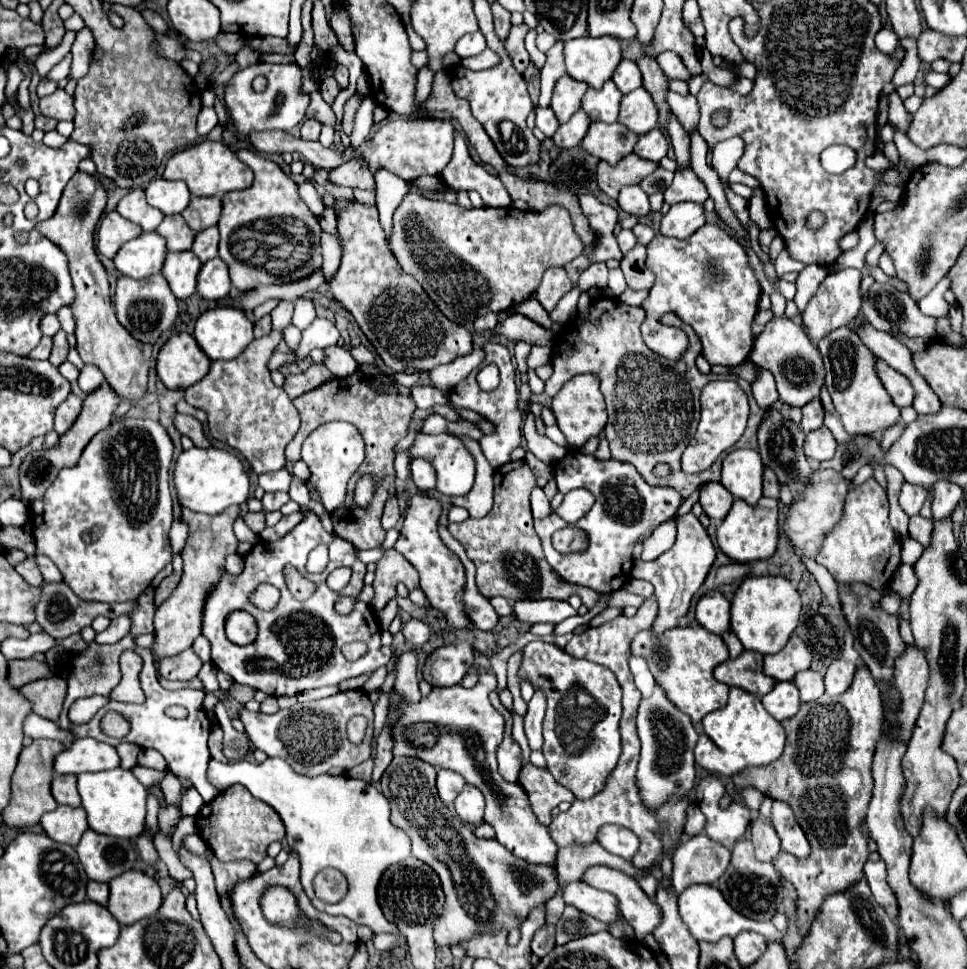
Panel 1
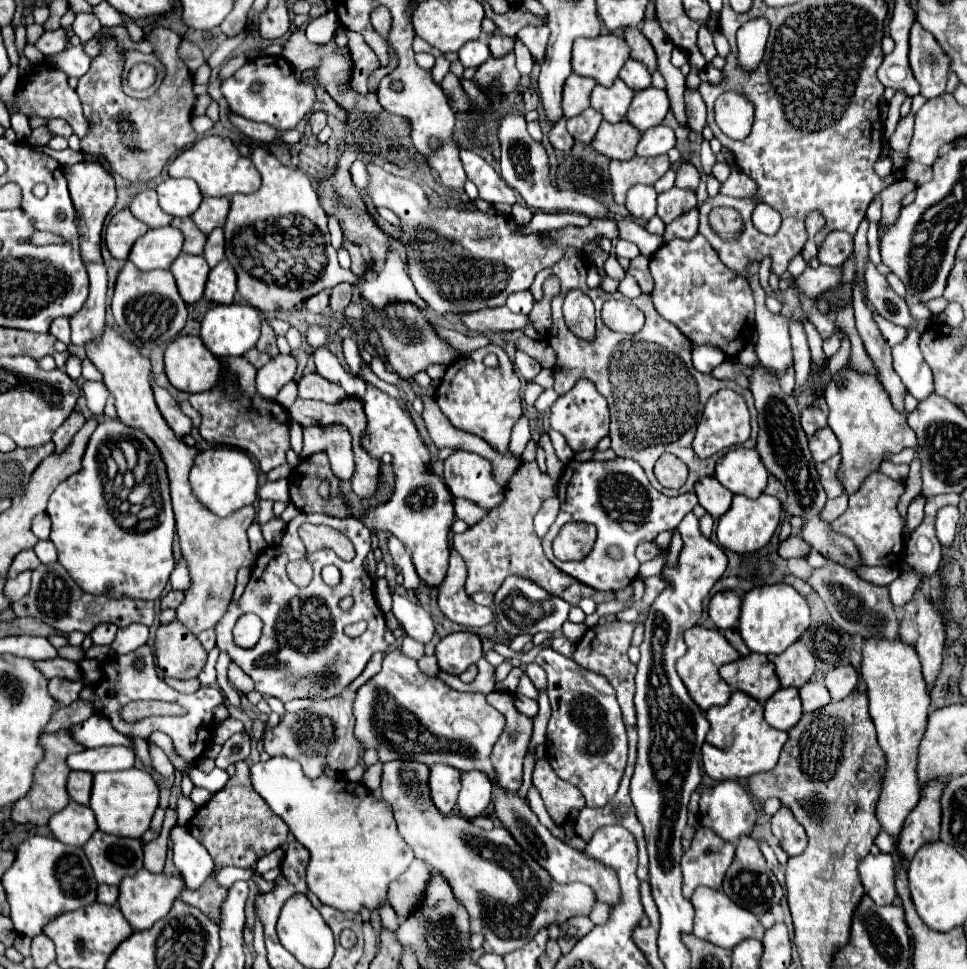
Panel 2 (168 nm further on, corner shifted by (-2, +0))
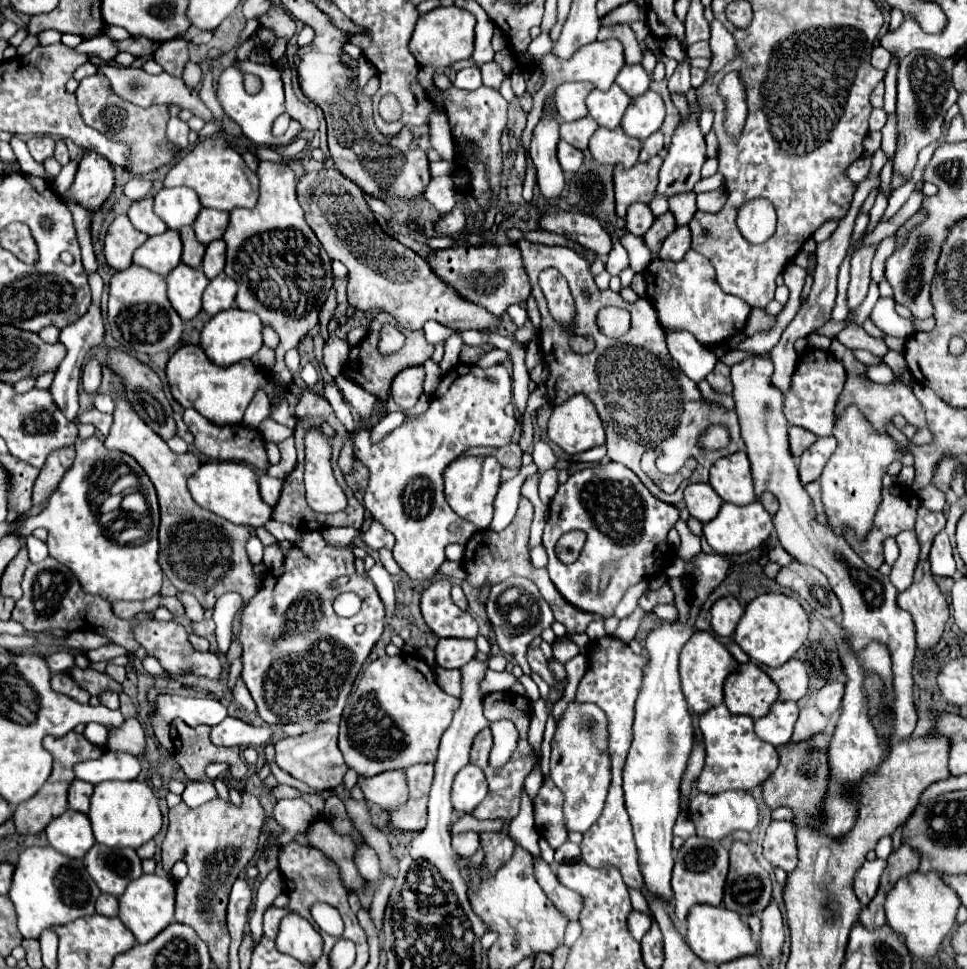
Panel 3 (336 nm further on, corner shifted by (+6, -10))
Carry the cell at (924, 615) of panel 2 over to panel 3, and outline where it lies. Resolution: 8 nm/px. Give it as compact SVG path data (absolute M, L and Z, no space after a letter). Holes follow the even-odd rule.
M929 560L917 562L915 580L897 596L897 604L913 616L919 650L935 646L949 620L949 604L933 580Z

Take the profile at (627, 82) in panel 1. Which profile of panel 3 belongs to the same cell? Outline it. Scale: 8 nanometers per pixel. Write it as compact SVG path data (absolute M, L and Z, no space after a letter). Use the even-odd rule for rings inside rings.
M625 64L621 68L621 72L617 74L617 80L615 80L631 98L635 96L641 96L643 92L649 90L649 84L651 84L651 78L649 74L643 70L641 64L633 66L633 64Z

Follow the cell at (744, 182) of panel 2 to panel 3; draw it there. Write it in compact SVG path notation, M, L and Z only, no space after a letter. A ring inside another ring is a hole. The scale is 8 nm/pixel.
M719 188L719 190L713 190L713 192L697 194L697 208L715 214L715 212L725 204L725 198L727 198L727 196L725 196L725 192L723 192L721 188Z

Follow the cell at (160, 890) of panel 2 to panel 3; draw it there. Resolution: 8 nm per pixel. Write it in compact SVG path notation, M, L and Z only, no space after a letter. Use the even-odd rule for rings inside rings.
M143 874L133 880L125 894L119 898L119 920L135 934L139 944L153 940L161 930L165 930L173 922L175 912L175 882L167 876Z

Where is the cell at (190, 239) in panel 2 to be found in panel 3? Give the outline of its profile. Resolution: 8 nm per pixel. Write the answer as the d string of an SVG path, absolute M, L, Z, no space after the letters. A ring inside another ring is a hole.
M183 226L179 232L181 232L181 240L183 240L183 262L187 266L197 268L203 260L205 246L195 238L195 232L191 226Z

